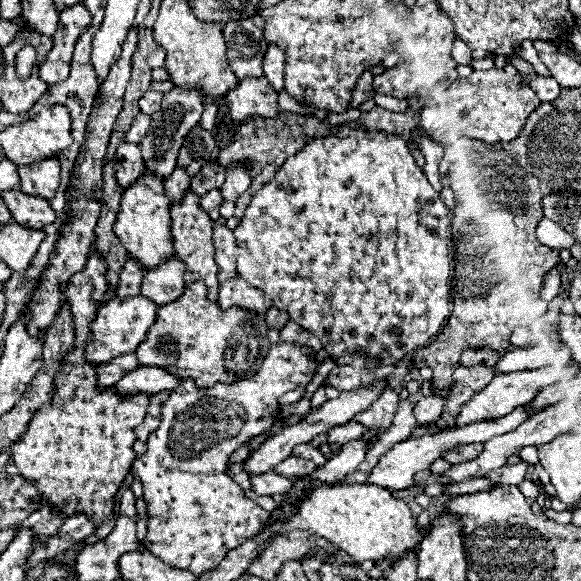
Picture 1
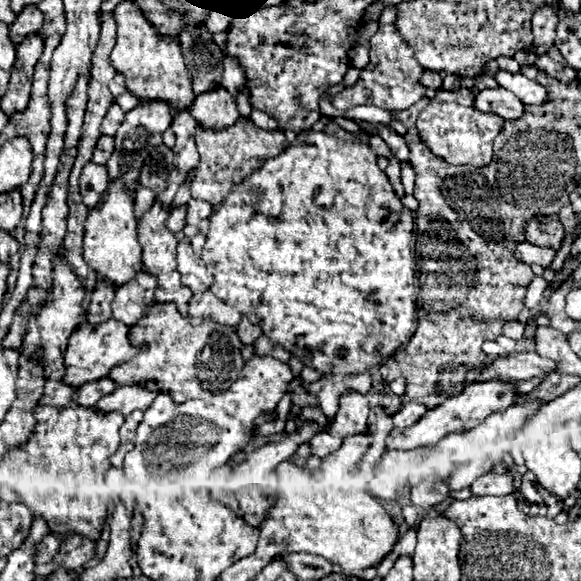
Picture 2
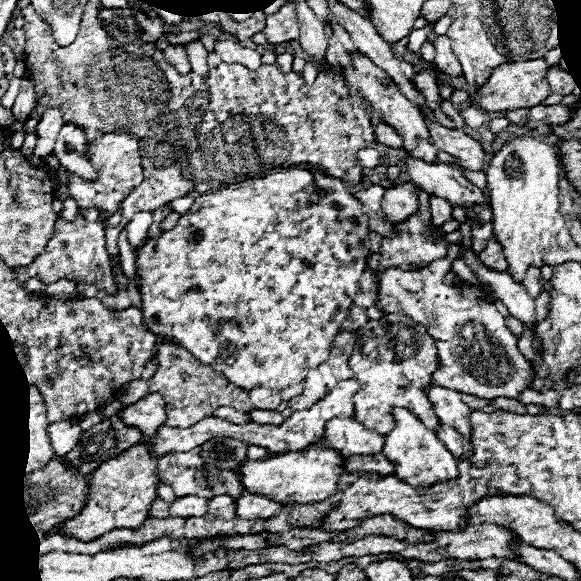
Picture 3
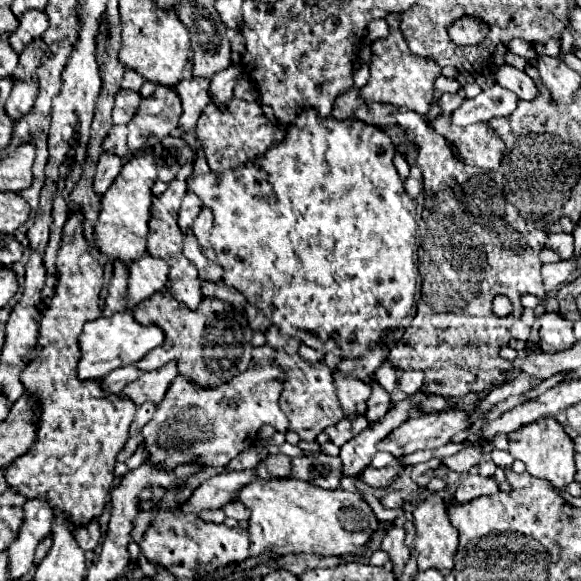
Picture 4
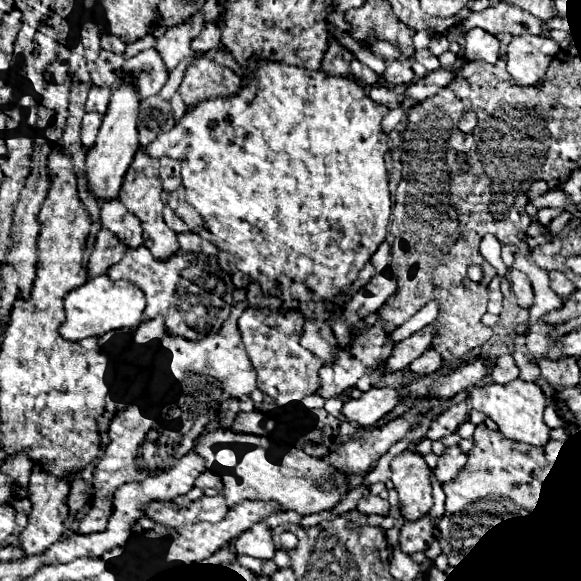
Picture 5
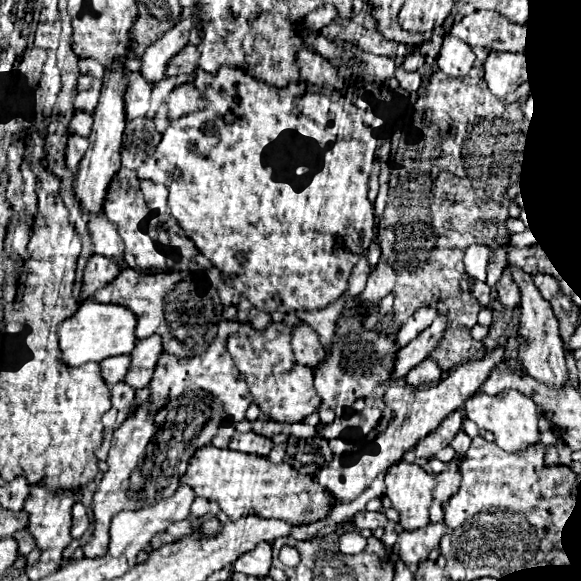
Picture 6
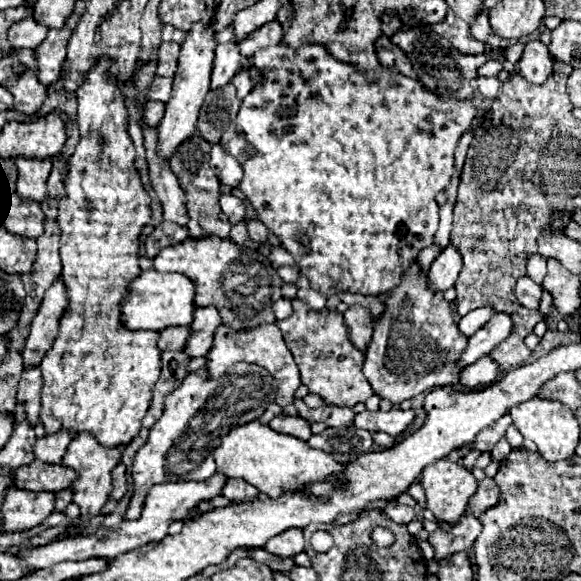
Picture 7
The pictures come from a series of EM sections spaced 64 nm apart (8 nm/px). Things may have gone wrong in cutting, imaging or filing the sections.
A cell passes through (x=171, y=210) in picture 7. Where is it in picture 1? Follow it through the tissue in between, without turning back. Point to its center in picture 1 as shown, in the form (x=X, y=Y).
(x=164, y=284)

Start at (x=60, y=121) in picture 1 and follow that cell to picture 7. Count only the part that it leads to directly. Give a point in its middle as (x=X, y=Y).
(x=45, y=137)

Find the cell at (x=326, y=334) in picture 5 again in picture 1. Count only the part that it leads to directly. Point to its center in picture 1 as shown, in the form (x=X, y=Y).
(x=377, y=419)

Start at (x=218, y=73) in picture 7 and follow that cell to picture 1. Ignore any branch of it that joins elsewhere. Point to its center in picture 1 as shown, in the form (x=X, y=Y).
(x=181, y=110)

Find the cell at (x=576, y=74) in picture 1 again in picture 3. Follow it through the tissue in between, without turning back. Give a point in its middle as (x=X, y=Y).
(x=46, y=131)

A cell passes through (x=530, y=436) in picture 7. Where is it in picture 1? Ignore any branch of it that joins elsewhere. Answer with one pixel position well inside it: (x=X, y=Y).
(x=573, y=471)

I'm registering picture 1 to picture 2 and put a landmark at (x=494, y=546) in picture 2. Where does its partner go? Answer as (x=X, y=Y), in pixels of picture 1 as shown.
(x=502, y=538)

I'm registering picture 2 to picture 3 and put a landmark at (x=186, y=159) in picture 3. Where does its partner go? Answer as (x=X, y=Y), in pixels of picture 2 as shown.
(x=449, y=210)

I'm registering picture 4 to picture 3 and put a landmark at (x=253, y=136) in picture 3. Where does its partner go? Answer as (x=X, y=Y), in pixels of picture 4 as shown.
(x=459, y=280)

